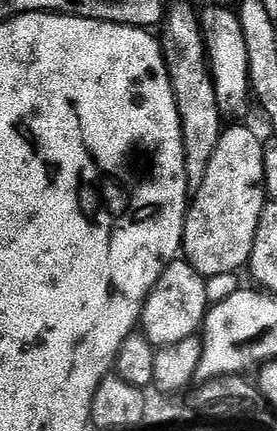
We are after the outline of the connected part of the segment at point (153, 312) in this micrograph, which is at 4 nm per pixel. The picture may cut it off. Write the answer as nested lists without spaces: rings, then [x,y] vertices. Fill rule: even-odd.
[[[184,257],[174,259],[167,265],[167,269],[163,269],[159,281],[155,281],[151,293],[145,298],[139,324],[140,330],[154,347],[170,347],[202,330],[211,306],[207,299],[206,280],[206,276],[200,275]]]

